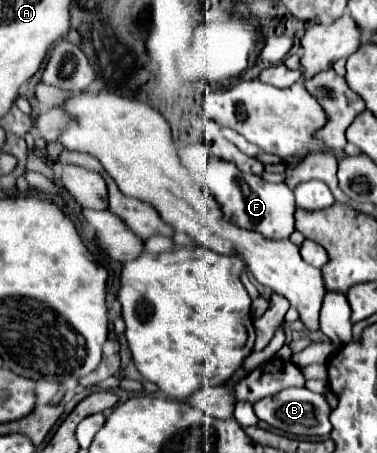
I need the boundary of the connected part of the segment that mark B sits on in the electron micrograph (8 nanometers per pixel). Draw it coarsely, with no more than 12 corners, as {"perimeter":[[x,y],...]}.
{"perimeter":[[288,388],[254,404],[268,426],[294,436],[328,436],[322,394]]}

